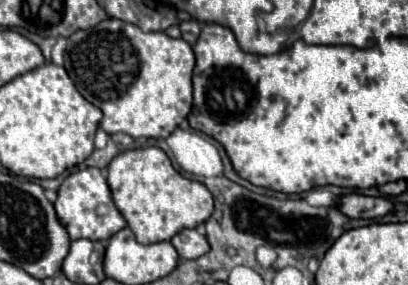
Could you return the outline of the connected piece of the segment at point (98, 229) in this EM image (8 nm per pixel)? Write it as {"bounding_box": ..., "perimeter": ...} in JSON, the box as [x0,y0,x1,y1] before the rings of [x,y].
{"bounding_box":[54,167,126,240],"perimeter":[[[87,167],[70,174],[60,190],[58,190],[58,200],[54,202],[56,216],[64,224],[66,232],[70,234],[70,240],[78,238],[88,238],[88,240],[108,240],[112,234],[122,230],[126,226],[126,220],[118,212],[105,173],[95,167]]]}

